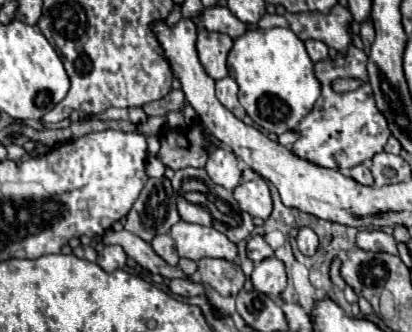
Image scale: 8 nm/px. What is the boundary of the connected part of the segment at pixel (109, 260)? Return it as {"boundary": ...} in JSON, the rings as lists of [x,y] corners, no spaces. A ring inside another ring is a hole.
{"boundary":[[[106,245],[100,255],[98,255],[98,265],[104,269],[104,271],[116,271],[116,269],[122,269],[126,265],[126,253],[120,245]]]}

